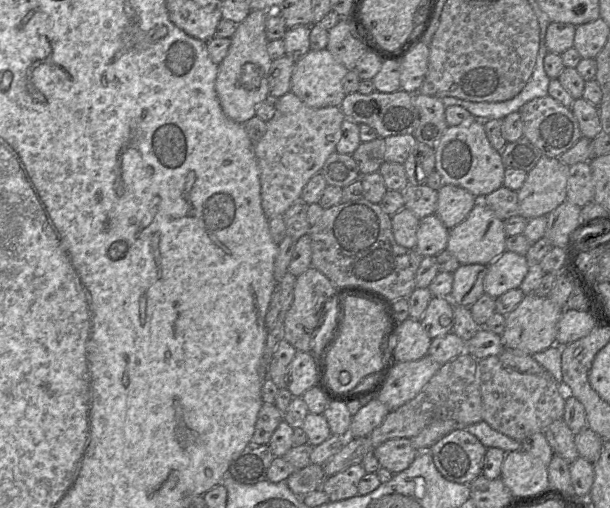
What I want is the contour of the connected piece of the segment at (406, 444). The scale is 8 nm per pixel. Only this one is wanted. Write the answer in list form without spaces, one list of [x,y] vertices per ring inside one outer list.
[[[408,438],[387,440],[375,447],[373,453],[381,468],[385,468],[393,474],[407,469],[418,455],[417,449]]]

